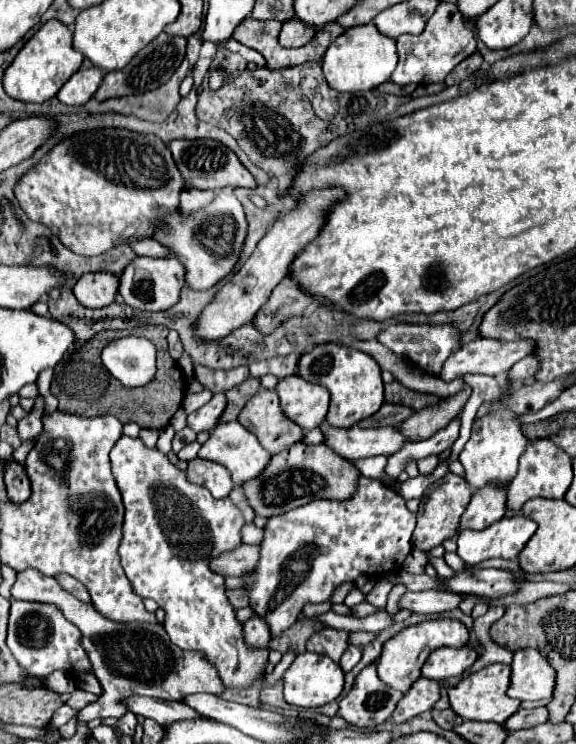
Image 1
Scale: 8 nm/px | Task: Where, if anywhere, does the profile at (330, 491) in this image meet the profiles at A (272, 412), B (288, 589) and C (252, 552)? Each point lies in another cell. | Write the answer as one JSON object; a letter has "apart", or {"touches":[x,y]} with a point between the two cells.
{"A":{"touches":[286,446]},"B":{"touches":[319,499]},"C":"apart"}

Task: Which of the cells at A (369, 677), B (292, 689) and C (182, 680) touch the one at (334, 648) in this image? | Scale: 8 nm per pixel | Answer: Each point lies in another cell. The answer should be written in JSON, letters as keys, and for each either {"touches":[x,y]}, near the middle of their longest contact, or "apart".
{"A":"apart","B":{"touches":[324,655]},"C":"apart"}

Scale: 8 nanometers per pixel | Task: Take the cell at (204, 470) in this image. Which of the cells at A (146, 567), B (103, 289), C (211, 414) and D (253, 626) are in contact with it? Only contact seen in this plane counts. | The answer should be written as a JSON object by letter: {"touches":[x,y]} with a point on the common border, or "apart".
{"A":{"touches":[203,488]},"B":"apart","C":"apart","D":"apart"}

